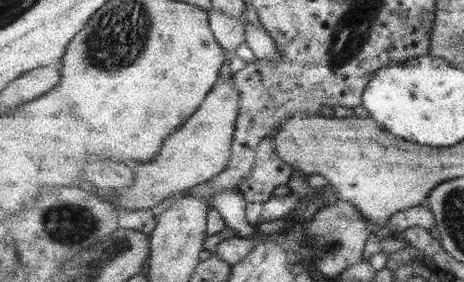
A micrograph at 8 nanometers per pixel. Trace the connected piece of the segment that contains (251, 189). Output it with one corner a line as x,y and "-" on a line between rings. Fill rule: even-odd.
271,134
262,140
257,151
257,164
247,182
241,184
239,192
245,195
249,204
269,202
273,198
273,190
287,186
293,177
293,168
279,157
273,139
274,134

